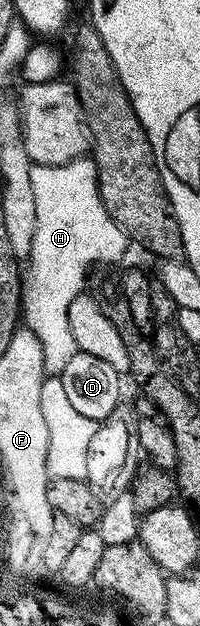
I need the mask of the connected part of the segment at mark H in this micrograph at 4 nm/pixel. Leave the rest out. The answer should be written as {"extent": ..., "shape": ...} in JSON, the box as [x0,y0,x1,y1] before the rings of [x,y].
{"extent":[23,157,127,373],"shape":[[[78,157],[64,163],[61,167],[42,167],[34,166],[31,173],[31,185],[35,189],[35,241],[29,250],[27,266],[29,266],[29,275],[27,271],[27,282],[23,287],[23,323],[29,330],[35,333],[35,337],[39,337],[39,341],[43,345],[43,361],[45,362],[45,370],[49,373],[60,373],[67,365],[67,361],[71,361],[71,357],[77,354],[77,346],[75,345],[75,337],[71,337],[71,325],[69,324],[69,306],[71,301],[75,301],[75,297],[82,294],[87,287],[87,276],[98,265],[113,265],[116,259],[121,259],[125,255],[125,243],[127,244],[127,236],[123,229],[119,229],[119,225],[107,213],[107,209],[101,200],[101,194],[97,188],[97,166],[93,164],[92,158]]]}

